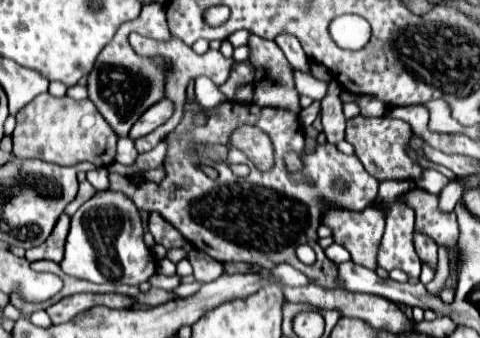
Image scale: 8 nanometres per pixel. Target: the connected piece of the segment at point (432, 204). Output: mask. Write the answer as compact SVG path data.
M410 189L400 197L402 203L406 203L410 209L414 209L416 215L416 231L422 235L428 235L436 241L436 245L444 245L448 249L450 257L450 269L458 268L457 242L460 235L457 217L454 212L442 213L438 207L438 197L424 189Z

